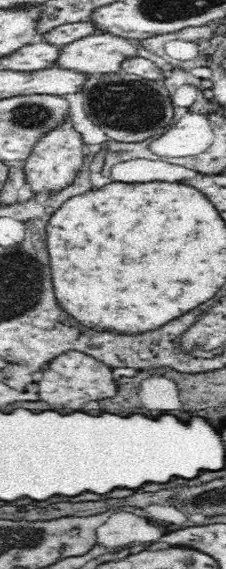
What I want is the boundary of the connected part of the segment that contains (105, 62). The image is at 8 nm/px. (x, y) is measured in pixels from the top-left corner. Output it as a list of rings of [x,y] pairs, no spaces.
[[[97,32],[61,47],[55,66],[84,75],[118,73],[126,59],[138,56],[138,48],[128,39]]]

